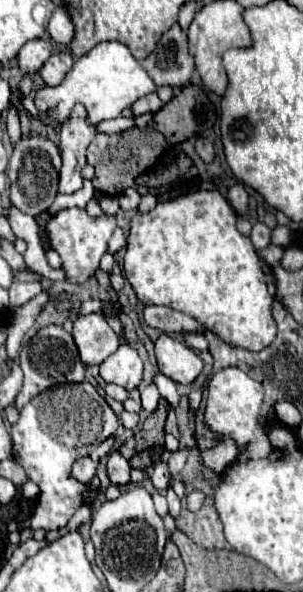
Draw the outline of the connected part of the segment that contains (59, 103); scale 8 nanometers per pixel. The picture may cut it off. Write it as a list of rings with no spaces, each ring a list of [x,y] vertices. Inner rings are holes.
[[[100,42],[90,52],[80,56],[72,68],[72,72],[64,78],[60,86],[42,86],[36,94],[36,108],[42,114],[48,114],[60,122],[68,118],[68,112],[76,102],[82,102],[88,108],[88,116],[92,120],[102,122],[108,118],[118,118],[126,108],[130,108],[138,98],[156,92],[156,84],[150,74],[142,68],[142,64],[132,56],[130,48],[122,42]]]

